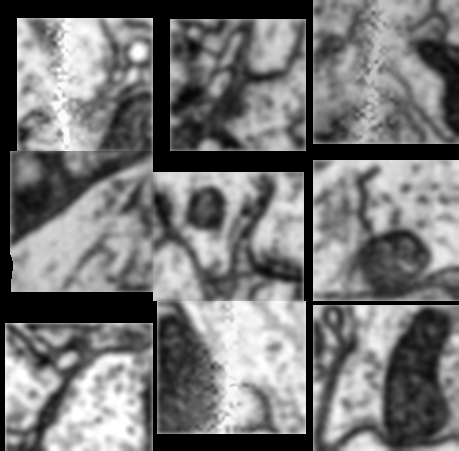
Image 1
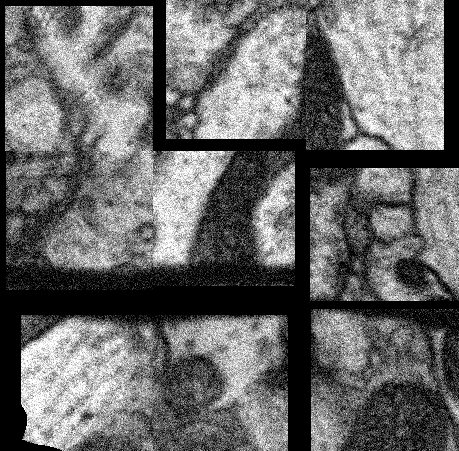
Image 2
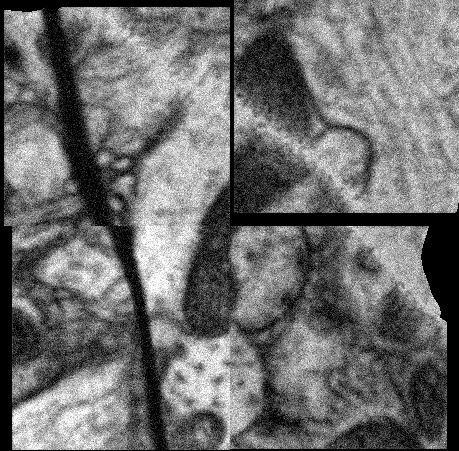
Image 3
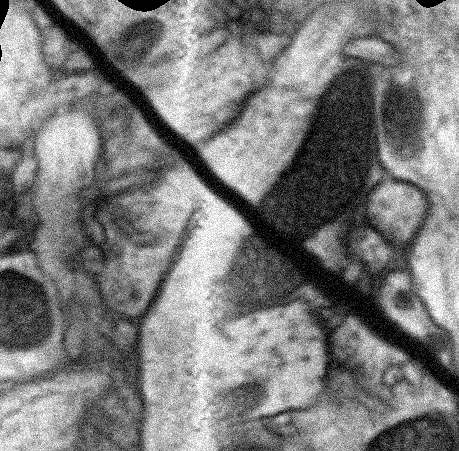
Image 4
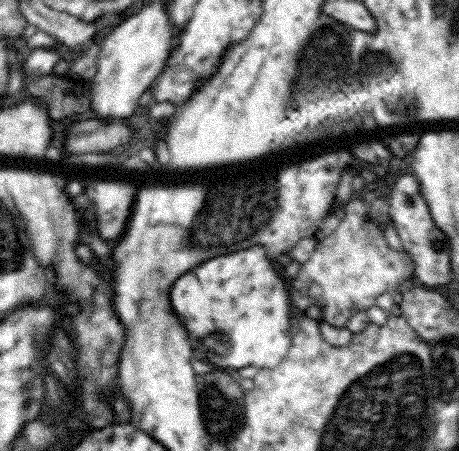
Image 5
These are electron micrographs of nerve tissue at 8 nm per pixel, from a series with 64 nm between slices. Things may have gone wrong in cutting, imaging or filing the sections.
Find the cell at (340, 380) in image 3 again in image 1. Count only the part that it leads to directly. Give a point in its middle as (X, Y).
(122, 33)

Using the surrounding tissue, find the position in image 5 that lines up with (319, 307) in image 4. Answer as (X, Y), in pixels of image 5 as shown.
(279, 253)

